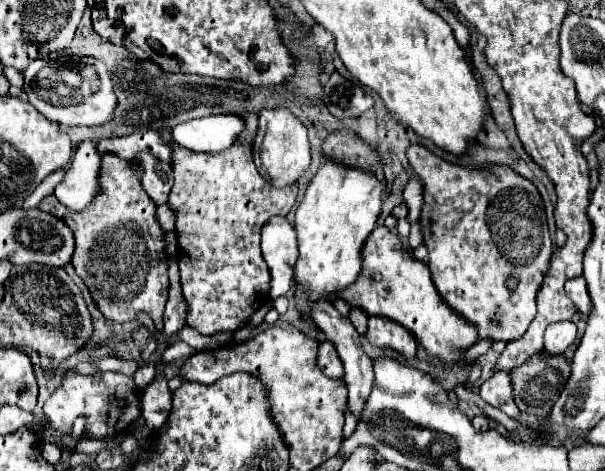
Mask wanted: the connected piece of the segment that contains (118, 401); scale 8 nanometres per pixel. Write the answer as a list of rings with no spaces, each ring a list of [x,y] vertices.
[[[67,373],[63,377],[63,385],[47,399],[43,405],[43,413],[49,421],[49,425],[61,429],[63,433],[71,431],[71,425],[77,417],[85,415],[87,425],[85,431],[95,437],[113,437],[127,429],[133,421],[141,417],[141,405],[139,405],[139,391],[133,387],[133,379],[119,375],[119,373],[103,373],[103,379],[93,379],[93,377],[83,377],[77,373]]]

